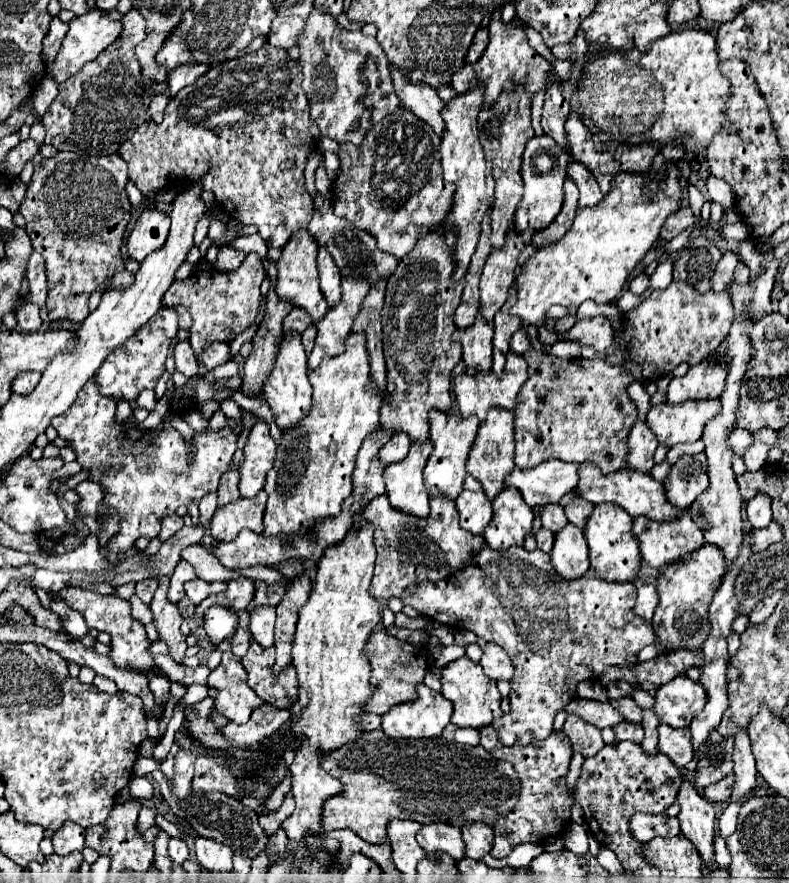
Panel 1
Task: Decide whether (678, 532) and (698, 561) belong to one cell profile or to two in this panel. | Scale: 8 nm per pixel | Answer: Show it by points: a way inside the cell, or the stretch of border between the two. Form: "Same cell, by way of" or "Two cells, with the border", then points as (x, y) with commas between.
Two cells, with the border (657, 572), (660, 572), (661, 568), (668, 566), (670, 563), (684, 560), (689, 554), (693, 554), (695, 550), (698, 550), (706, 543)

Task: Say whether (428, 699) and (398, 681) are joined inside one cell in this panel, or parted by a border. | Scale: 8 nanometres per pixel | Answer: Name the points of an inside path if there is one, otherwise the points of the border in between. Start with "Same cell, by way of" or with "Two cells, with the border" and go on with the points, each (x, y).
Two cells, with the border (381, 717), (399, 704), (415, 701), (418, 698), (417, 688), (419, 684), (423, 683)

